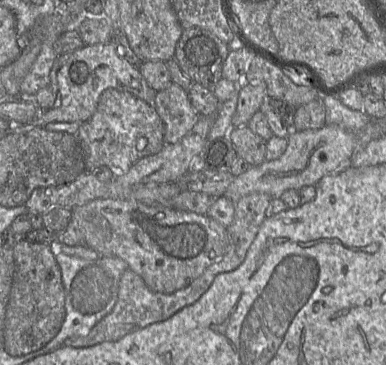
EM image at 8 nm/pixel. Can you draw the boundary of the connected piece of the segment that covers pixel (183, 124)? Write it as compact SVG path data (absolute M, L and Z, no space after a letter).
M173 82L156 93L155 109L164 124L165 143L181 140L200 118L191 104L188 92Z

